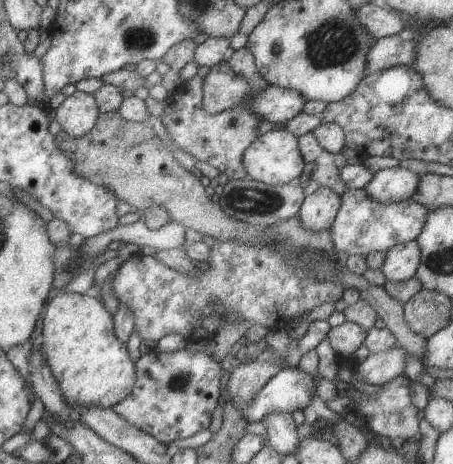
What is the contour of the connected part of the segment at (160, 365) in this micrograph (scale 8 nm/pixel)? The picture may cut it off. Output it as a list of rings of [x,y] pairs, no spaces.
[[[156,347],[146,355],[141,355],[135,361],[137,373],[136,383],[130,395],[113,405],[111,408],[128,423],[139,430],[153,435],[160,443],[170,445],[176,439],[192,437],[202,429],[208,429],[212,423],[212,413],[217,407],[220,397],[220,377],[223,373],[221,363],[212,358],[211,353],[193,352],[192,350],[178,350],[175,352],[161,352]]]

